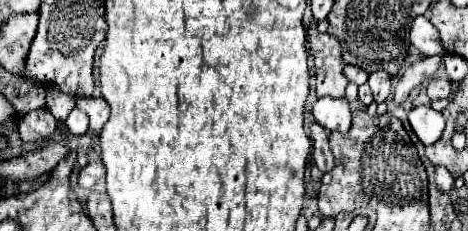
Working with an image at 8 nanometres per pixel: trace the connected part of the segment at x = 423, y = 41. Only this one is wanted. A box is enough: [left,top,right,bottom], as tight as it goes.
[410,16,444,56]

